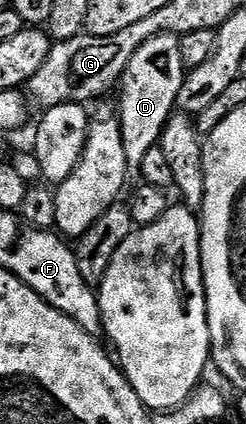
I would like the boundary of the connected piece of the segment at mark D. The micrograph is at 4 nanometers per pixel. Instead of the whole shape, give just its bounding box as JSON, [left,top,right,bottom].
[116,33,187,178]

